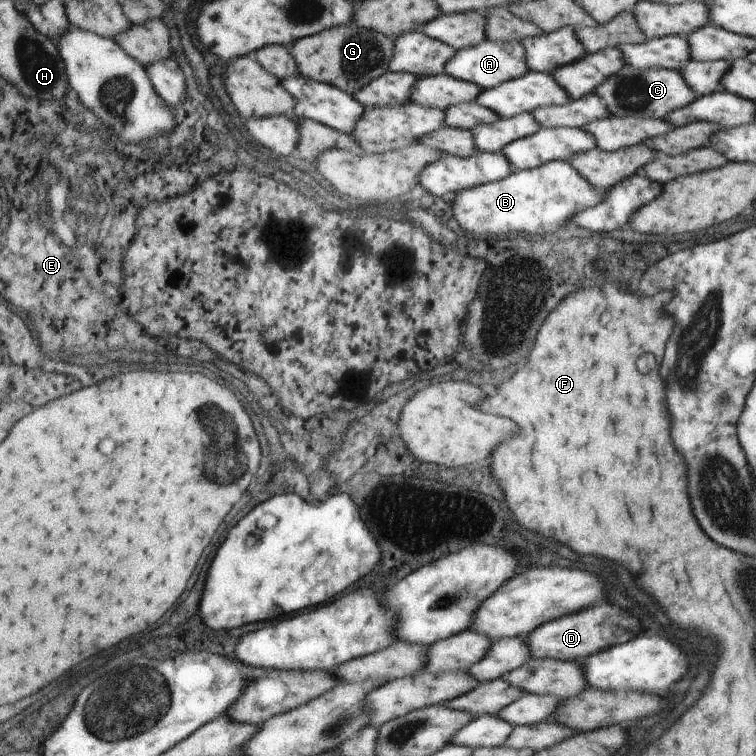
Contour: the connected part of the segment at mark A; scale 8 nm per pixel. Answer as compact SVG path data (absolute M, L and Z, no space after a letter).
M486 39L478 46L462 48L456 51L456 56L448 60L447 67L444 68L450 76L458 80L468 81L480 86L484 90L498 88L500 84L520 78L528 74L527 52L521 42L496 42Z

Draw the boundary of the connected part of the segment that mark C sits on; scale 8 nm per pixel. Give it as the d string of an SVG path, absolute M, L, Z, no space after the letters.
M630 65L624 66L616 76L610 76L608 80L604 80L604 84L600 84L594 93L606 102L610 115L638 118L664 119L670 112L680 110L698 98L696 92L684 82L679 71L639 69Z

